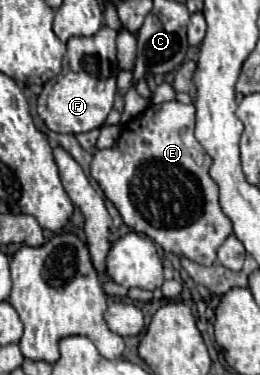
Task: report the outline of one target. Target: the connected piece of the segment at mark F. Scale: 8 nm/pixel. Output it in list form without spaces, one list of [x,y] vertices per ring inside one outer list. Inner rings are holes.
[[[101,27],[93,37],[73,37],[67,41],[61,73],[43,85],[37,99],[37,113],[51,131],[77,135],[105,123],[117,93],[119,67],[115,57],[115,37],[115,29]]]

